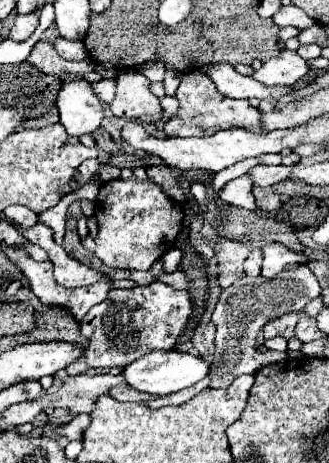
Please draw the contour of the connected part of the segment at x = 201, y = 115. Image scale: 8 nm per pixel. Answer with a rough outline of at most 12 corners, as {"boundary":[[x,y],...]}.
{"boundary":[[204,73],[178,85],[168,137],[260,129],[260,111],[218,93]]}

